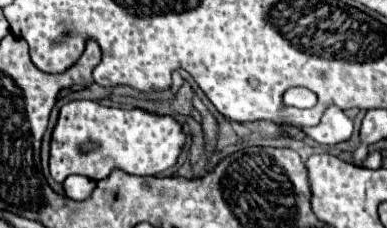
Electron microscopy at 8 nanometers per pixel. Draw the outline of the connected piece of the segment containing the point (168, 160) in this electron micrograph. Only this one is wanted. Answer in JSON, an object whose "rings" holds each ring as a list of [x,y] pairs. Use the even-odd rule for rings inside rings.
{"rings":[[[75,100],[63,105],[57,125],[51,135],[49,169],[57,183],[77,173],[95,181],[109,175],[111,169],[121,167],[131,175],[157,175],[177,163],[181,149],[187,141],[181,123],[169,115],[147,113],[143,109],[117,109],[105,107],[92,100]],[[95,143],[91,151],[83,151],[81,145]]]}

